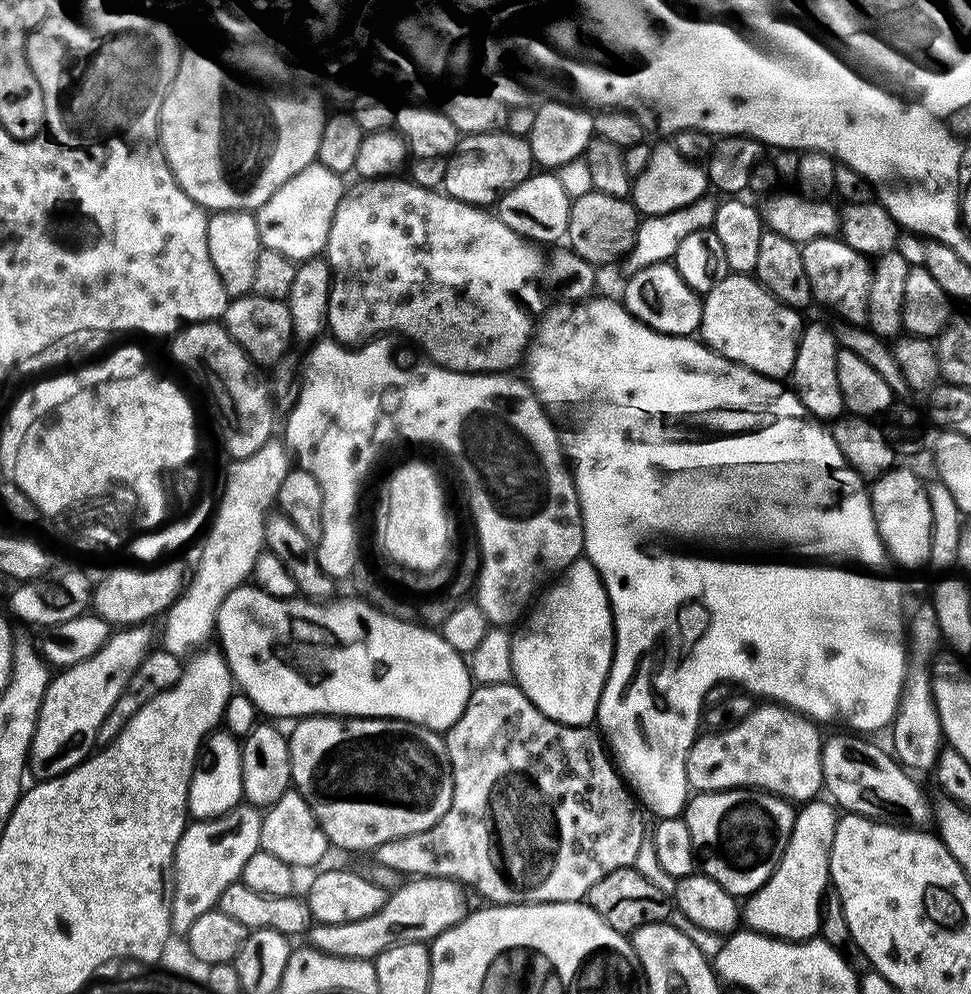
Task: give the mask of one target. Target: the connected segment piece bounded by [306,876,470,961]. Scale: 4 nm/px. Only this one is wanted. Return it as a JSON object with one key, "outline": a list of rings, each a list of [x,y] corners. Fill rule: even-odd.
{"outline":[[[421,876],[404,883],[408,884],[387,893],[384,905],[374,914],[370,914],[370,918],[358,918],[354,922],[337,924],[313,923],[306,932],[307,943],[320,952],[338,958],[375,961],[378,954],[395,944],[423,944],[435,940],[438,934],[450,930],[450,926],[463,920],[470,911],[469,893],[463,884],[458,884],[455,880]]]}

